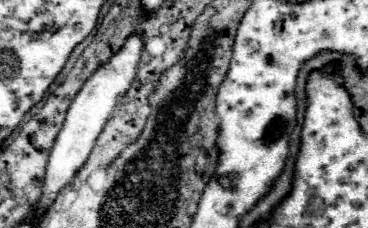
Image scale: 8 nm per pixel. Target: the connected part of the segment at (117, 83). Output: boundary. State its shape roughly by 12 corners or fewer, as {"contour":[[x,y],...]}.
{"contour":[[142,34],[86,80],[50,150],[40,206],[88,160],[136,78]]}

